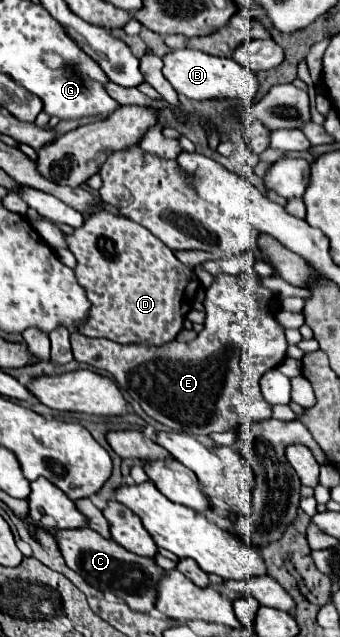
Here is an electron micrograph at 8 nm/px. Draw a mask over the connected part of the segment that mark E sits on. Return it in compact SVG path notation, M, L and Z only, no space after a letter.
M251 268L251 274L239 274L237 278L235 276L229 276L229 274L219 274L215 278L215 282L207 288L207 300L205 300L205 312L207 312L207 320L205 320L205 328L199 332L199 336L193 340L193 342L165 342L161 346L153 346L153 344L119 344L119 342L113 342L113 340L107 340L107 338L89 338L89 336L83 336L83 334L71 334L71 348L73 348L73 356L77 362L85 362L85 364L91 364L99 370L105 370L109 372L111 376L117 376L117 382L121 386L121 390L133 398L135 402L141 404L141 408L151 416L155 418L157 422L165 424L167 428L175 430L175 432L187 432L187 434L213 434L213 432L227 432L227 430L235 430L239 424L247 424L247 422L257 422L257 420L265 420L265 418L271 418L271 408L269 404L263 400L261 392L259 392L259 380L263 376L263 372L275 368L279 362L283 362L285 358L285 352L287 352L287 338L285 338L285 330L281 328L277 322L275 322L275 314L280 310L279 302L275 299L275 295L267 288L260 285L259 276L257 272Z

